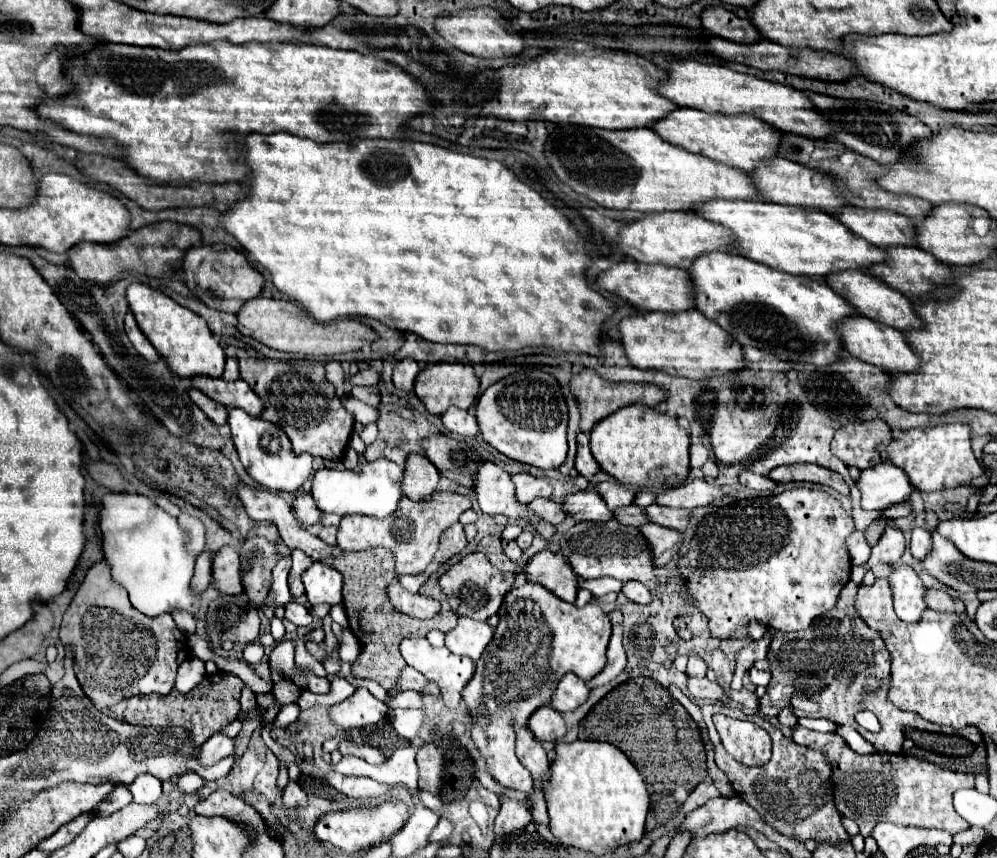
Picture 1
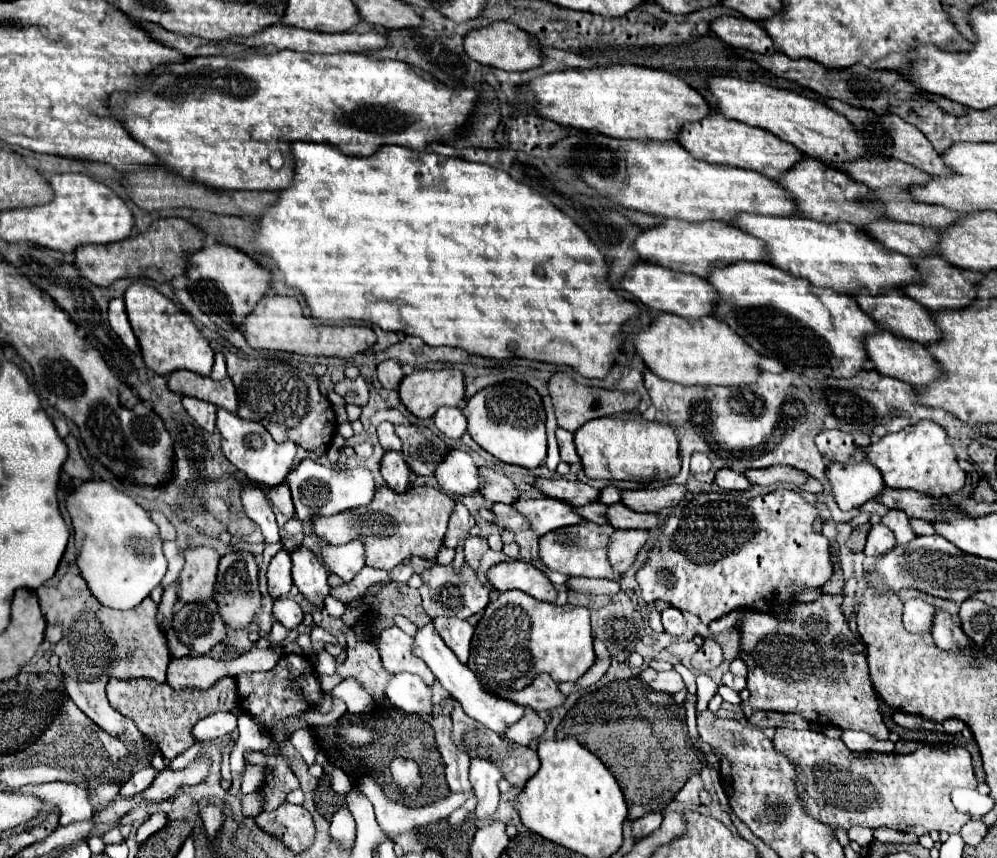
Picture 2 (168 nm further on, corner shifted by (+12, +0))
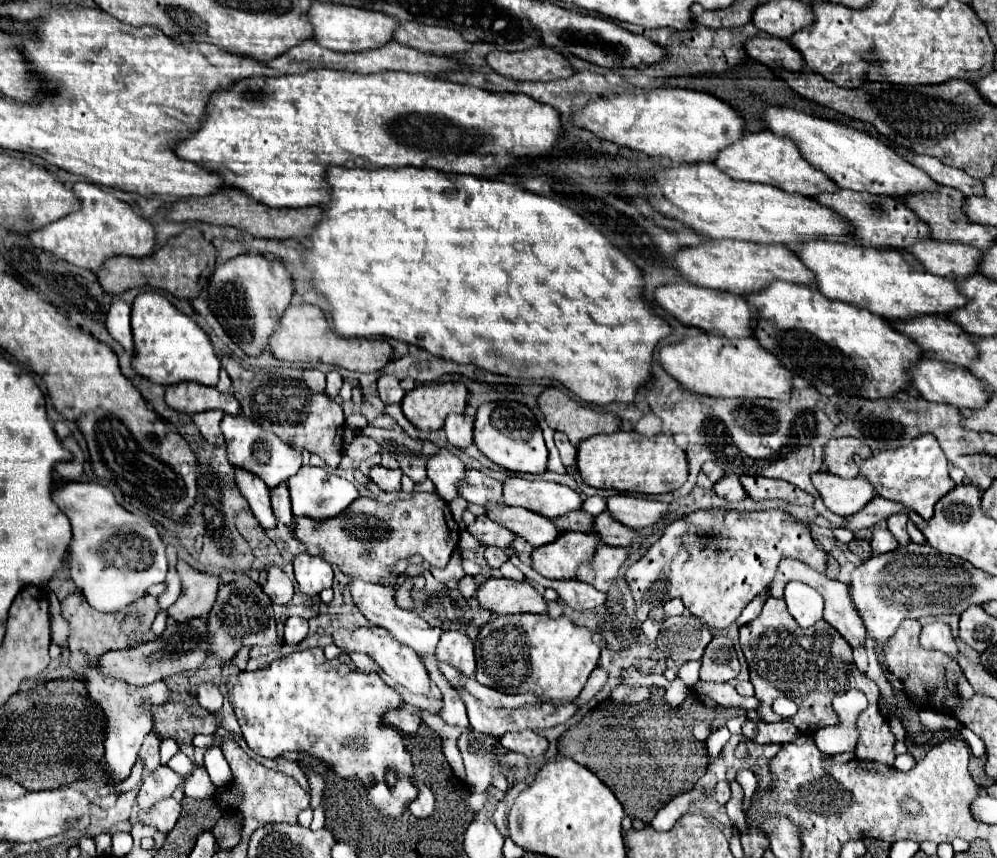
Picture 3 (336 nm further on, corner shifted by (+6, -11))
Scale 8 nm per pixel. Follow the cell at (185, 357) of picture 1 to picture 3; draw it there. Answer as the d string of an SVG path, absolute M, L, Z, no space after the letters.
M141 293L135 297L131 311L131 329L135 337L133 367L139 375L159 385L173 385L179 381L217 385L221 363L211 347L207 333L191 317L177 311L163 295Z

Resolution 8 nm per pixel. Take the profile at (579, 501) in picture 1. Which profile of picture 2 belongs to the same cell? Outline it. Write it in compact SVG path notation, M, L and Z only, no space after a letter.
M519 498L513 502L513 506L519 508L519 512L523 512L523 516L527 516L531 530L537 536L543 536L551 530L581 522L581 516L575 514L569 504L565 504L561 500L553 500L553 498L539 498L539 500L521 500Z

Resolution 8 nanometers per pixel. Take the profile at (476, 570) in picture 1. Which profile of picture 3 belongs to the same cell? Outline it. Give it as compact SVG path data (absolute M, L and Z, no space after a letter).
M409 565L405 575L407 577L417 577L417 575L425 577L425 581L427 581L425 589L419 591L419 593L411 593L411 595L415 595L413 597L415 599L415 613L419 617L423 617L431 627L439 627L439 629L465 629L473 621L477 609L467 605L467 599L459 593L459 589L449 589L445 583L437 581L423 565Z

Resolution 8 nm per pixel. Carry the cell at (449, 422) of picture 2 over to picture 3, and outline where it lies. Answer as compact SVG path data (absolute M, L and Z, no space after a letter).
M451 413L447 415L443 429L447 433L449 443L457 449L463 449L473 443L473 415Z

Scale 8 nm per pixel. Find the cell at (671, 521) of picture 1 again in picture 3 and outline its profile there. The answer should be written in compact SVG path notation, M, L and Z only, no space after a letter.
M609 511L597 515L597 531L595 533L601 535L603 543L613 545L613 547L629 547L639 537L639 533L635 529L625 527L619 521L615 521Z

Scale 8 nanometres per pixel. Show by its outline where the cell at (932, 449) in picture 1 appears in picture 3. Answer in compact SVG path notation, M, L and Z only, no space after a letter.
M931 433L915 437L905 447L879 451L873 457L861 461L859 465L861 465L859 475L863 475L877 489L881 497L899 503L903 501L909 509L919 513L923 519L931 519L935 503L941 497L945 497L951 489L955 489L955 483L949 477L949 461Z

